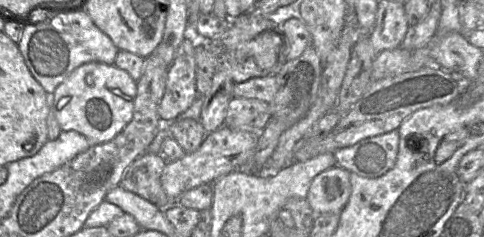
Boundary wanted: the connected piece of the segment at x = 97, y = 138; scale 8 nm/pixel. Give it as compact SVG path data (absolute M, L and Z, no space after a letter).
M87 62L75 68L51 94L51 108L64 131L77 131L87 138L91 145L104 143L115 137L131 120L137 92L136 81L123 69L114 64Z

